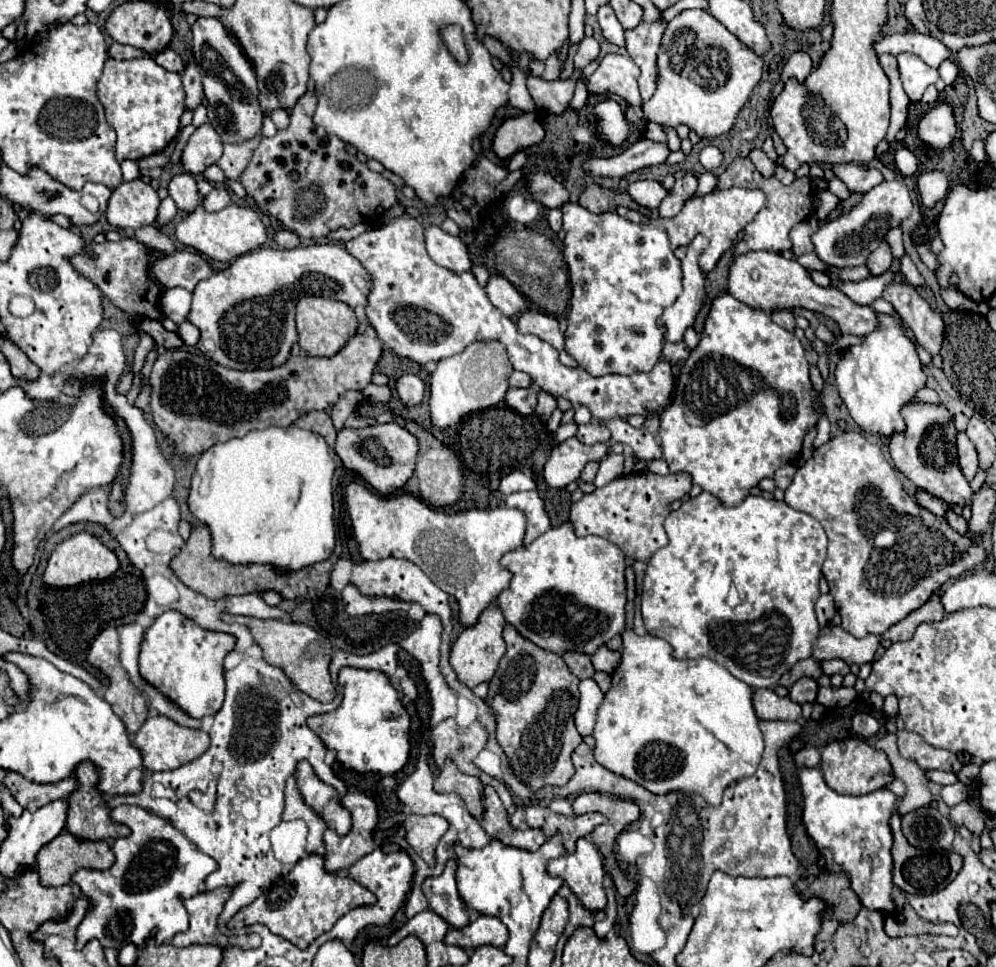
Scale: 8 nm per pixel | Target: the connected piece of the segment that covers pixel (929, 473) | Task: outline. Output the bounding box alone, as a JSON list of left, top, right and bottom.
[889,402,973,506]

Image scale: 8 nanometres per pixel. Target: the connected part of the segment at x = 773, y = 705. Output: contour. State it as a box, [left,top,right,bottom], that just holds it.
[753,690,801,720]

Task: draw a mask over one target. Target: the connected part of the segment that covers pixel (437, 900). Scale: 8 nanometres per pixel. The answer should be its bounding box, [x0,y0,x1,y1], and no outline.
[423,860,469,928]

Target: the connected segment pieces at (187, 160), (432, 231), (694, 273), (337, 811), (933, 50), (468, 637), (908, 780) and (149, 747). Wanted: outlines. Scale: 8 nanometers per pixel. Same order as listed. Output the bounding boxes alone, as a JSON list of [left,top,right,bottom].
[[181,124,223,174],[425,226,471,272],[659,234,709,342],[297,760,351,836],[873,32,949,68],[451,604,505,688],[875,734,933,816],[133,716,209,772]]

